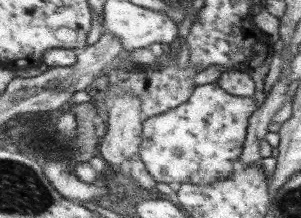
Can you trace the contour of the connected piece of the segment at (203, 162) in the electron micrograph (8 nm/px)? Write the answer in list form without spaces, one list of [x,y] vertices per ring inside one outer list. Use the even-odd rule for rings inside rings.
[[[217,82],[195,85],[190,99],[177,108],[145,118],[142,121],[141,142],[138,154],[145,169],[155,182],[167,183],[173,187],[180,183],[209,184],[229,176],[240,163],[242,145],[246,139],[247,118],[256,108],[252,97],[237,97],[227,93]]]

